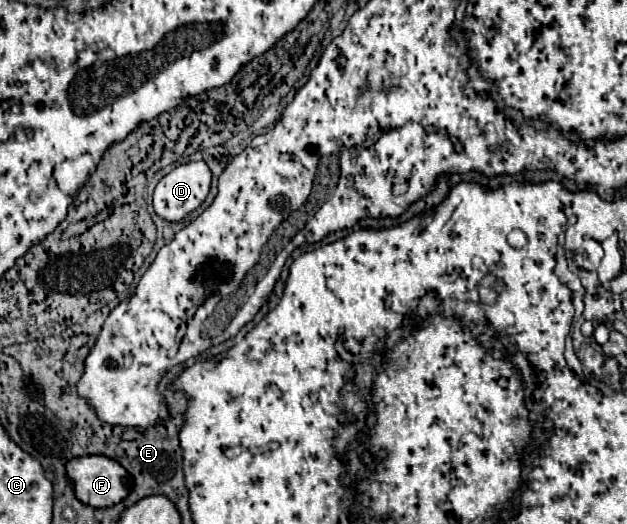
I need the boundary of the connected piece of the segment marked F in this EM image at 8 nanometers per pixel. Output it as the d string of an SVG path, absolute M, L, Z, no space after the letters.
M107 456L73 458L65 464L65 470L73 482L75 498L91 508L113 506L129 492L129 476L125 468Z

